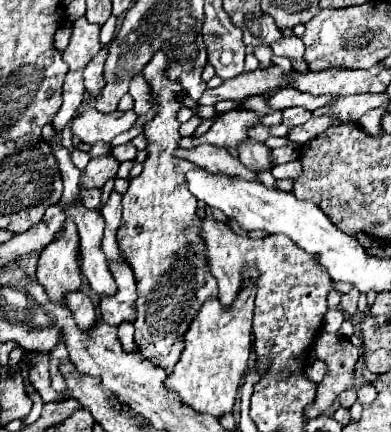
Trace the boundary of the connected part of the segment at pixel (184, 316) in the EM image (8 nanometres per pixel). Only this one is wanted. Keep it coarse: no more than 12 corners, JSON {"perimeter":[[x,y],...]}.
{"perimeter":[[144,69],[158,113],[122,199],[136,349],[172,373],[218,295],[174,155],[178,81]]}

